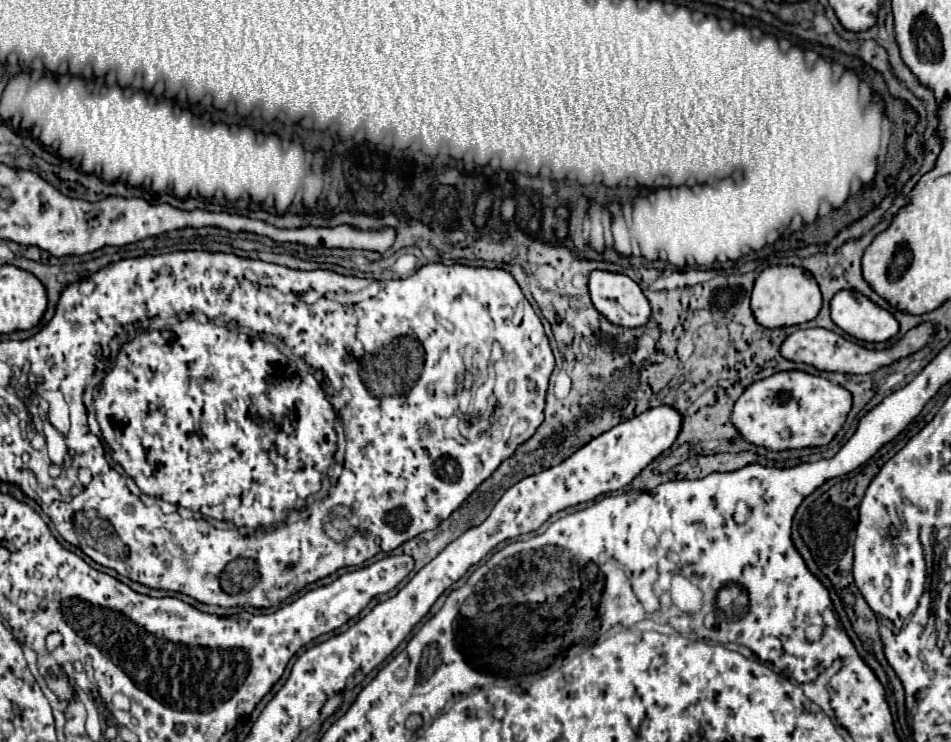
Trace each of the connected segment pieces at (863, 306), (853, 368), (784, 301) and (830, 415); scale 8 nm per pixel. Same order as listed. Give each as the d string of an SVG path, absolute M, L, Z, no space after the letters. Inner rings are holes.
M841 290L831 300L831 320L863 342L887 342L899 332L897 320L857 290Z
M931 324L927 326L917 326L913 330L909 330L893 348L889 350L867 350L855 342L845 340L843 336L825 330L825 328L805 328L805 330L797 330L791 336L785 338L785 342L781 344L779 352L785 360L791 362L801 362L801 364L809 364L815 366L821 372L841 372L841 374L869 374L875 372L881 366L887 366L919 348L923 348L927 344L927 338L935 334L935 328Z
M769 266L765 268L751 292L751 310L755 320L763 328L781 328L781 326L797 326L813 320L821 308L821 292L811 274L797 266Z
M791 370L773 374L747 386L733 406L731 422L739 434L755 446L767 448L771 452L801 450L829 444L841 430L849 410L849 390L839 384L831 384L821 376Z

